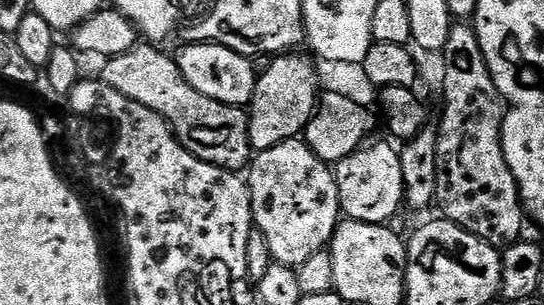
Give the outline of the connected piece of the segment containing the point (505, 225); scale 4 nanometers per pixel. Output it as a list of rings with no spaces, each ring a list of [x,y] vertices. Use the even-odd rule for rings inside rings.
[[[453,24],[450,28],[450,36],[446,36],[446,44],[442,51],[442,59],[444,58],[444,111],[440,114],[440,126],[436,130],[436,139],[438,140],[438,164],[436,165],[436,201],[435,205],[440,206],[439,213],[447,218],[449,222],[458,224],[466,232],[470,232],[474,236],[478,236],[482,240],[486,240],[486,244],[503,248],[511,246],[513,242],[521,241],[524,230],[524,222],[526,223],[526,215],[523,205],[520,201],[520,189],[516,187],[514,176],[510,172],[510,168],[506,164],[506,156],[502,148],[502,140],[500,139],[500,127],[503,121],[502,99],[498,88],[494,84],[494,80],[490,76],[490,68],[484,59],[482,52],[482,44],[478,40],[475,29],[468,24]]]

